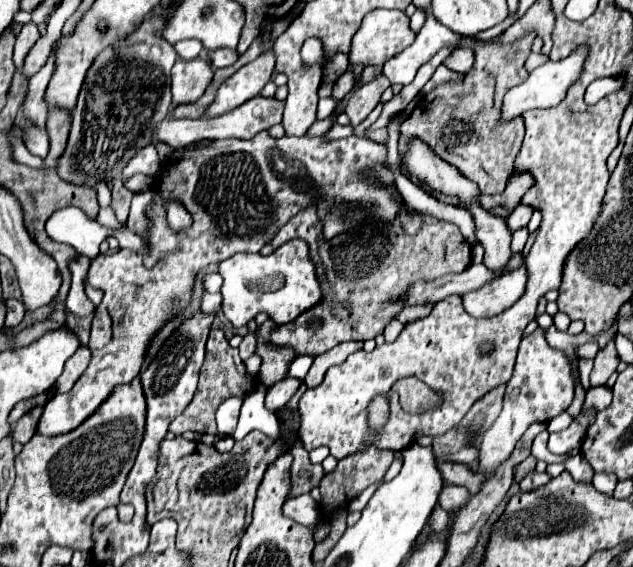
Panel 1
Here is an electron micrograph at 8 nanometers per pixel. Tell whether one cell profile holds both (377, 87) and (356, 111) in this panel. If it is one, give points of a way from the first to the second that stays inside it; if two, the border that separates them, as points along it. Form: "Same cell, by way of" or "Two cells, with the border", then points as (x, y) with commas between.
Same cell, by way of (363, 101)

